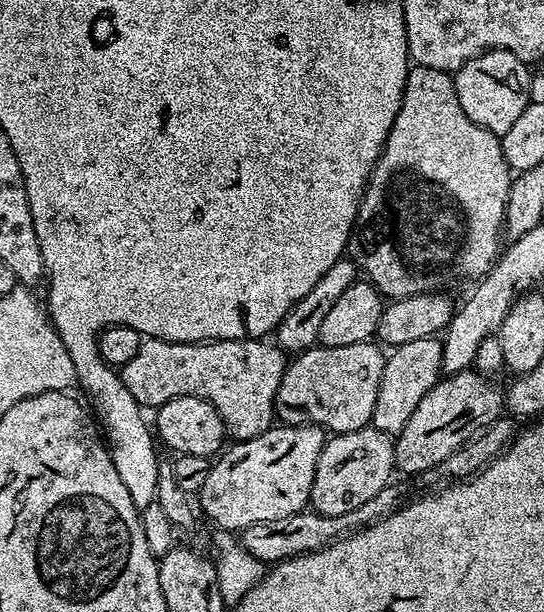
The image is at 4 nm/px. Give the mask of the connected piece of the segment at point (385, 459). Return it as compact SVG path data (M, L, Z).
M367 425L361 430L336 433L323 445L310 492L310 507L323 516L351 513L392 481L395 472L394 437Z

